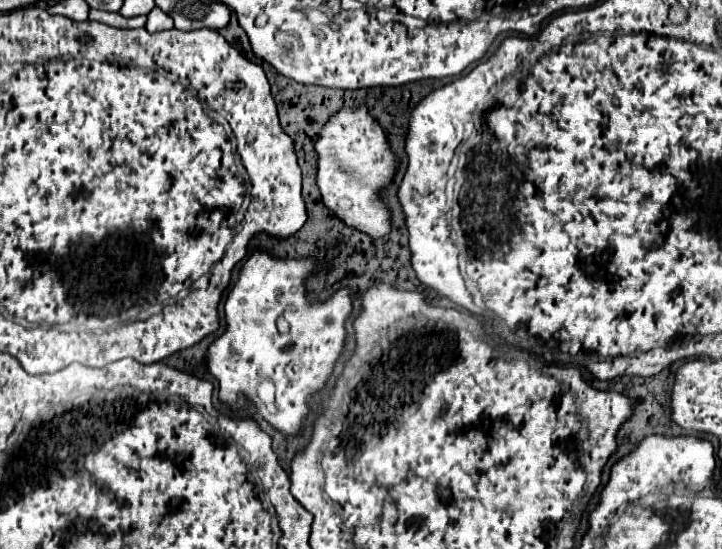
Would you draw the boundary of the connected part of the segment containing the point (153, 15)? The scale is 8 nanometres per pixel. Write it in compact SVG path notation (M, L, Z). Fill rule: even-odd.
M155 7L149 15L147 15L147 25L145 29L149 33L155 33L155 31L165 31L165 29L173 29L173 19L163 13L159 7Z

